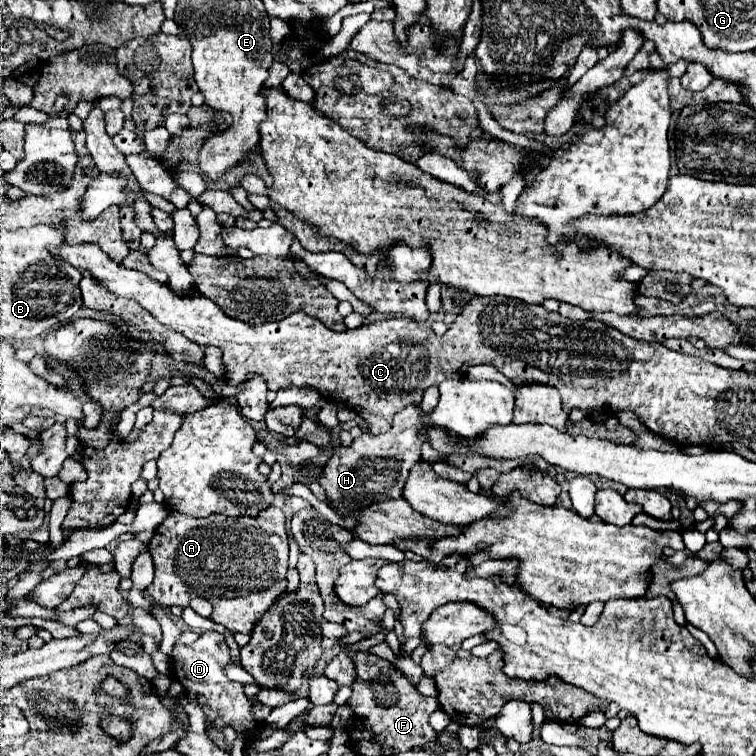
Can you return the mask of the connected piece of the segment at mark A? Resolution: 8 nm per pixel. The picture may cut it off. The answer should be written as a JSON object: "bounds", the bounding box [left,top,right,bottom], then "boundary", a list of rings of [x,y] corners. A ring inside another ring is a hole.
{"bounds":[146,507,288,633],"boundary":[[[268,507],[262,511],[262,515],[258,515],[256,519],[252,517],[224,517],[224,515],[210,515],[210,517],[204,517],[204,519],[192,519],[190,515],[184,515],[184,513],[178,513],[178,511],[170,511],[168,517],[164,519],[164,523],[156,529],[152,541],[148,543],[148,551],[152,553],[152,559],[154,559],[154,567],[156,567],[156,575],[154,575],[154,581],[152,585],[146,589],[148,597],[170,609],[172,605],[180,605],[180,607],[186,607],[190,603],[192,597],[204,597],[212,603],[214,611],[210,615],[210,619],[214,623],[220,623],[224,625],[230,633],[252,633],[254,625],[262,619],[262,615],[268,611],[268,607],[276,601],[276,597],[280,597],[284,591],[286,591],[286,571],[288,571],[288,537],[286,537],[286,517],[282,513],[282,509],[278,507]]]}

